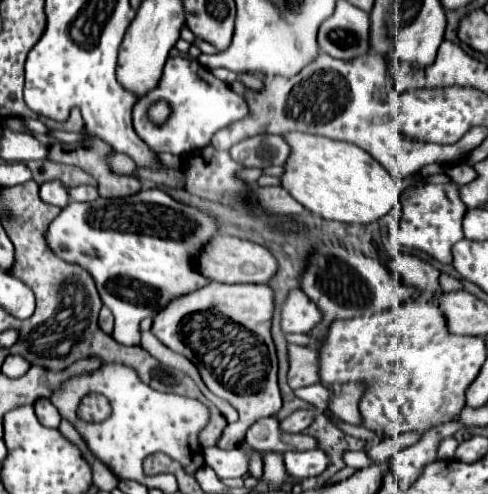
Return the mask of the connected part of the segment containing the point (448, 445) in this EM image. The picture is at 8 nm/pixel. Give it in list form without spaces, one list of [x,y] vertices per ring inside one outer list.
[[[445,438],[445,440],[439,444],[437,458],[439,458],[439,460],[453,460],[457,446],[459,446],[459,442],[457,442],[455,438]]]

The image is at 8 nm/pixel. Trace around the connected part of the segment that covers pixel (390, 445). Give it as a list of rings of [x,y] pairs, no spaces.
[[[401,434],[401,436],[397,436],[397,438],[383,440],[383,442],[379,442],[379,444],[373,444],[373,446],[367,450],[367,456],[369,456],[373,462],[387,462],[387,460],[393,458],[399,450],[415,444],[419,438],[421,438],[421,434]]]

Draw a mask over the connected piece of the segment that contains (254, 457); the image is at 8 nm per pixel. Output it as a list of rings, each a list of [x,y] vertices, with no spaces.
[[[253,450],[253,454],[249,454],[251,456],[251,460],[249,460],[249,476],[253,476],[253,478],[261,478],[261,474],[263,474],[263,462],[261,462],[261,454],[257,452],[257,450]]]

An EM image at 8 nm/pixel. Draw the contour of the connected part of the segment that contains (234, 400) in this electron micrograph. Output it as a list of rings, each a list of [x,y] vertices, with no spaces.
[[[209,282],[207,286],[203,286],[199,290],[193,290],[189,294],[183,294],[179,298],[171,300],[153,318],[151,332],[167,348],[175,350],[177,354],[187,356],[193,364],[197,364],[207,388],[237,408],[239,420],[235,424],[229,424],[227,434],[221,436],[221,442],[217,444],[221,448],[237,446],[245,438],[247,428],[255,420],[265,418],[265,416],[273,416],[281,408],[281,392],[277,386],[277,358],[275,358],[275,346],[271,340],[271,332],[269,332],[271,314],[273,314],[273,290],[267,284]]]

